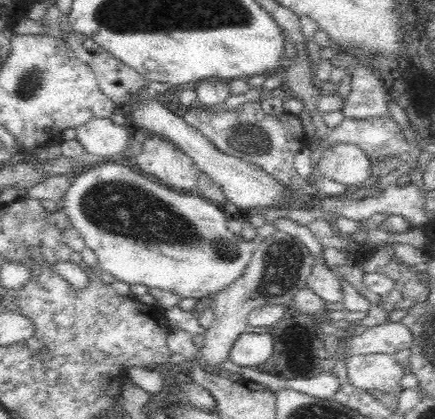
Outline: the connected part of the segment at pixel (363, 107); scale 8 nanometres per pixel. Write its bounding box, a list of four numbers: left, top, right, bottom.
[341,64,390,119]

